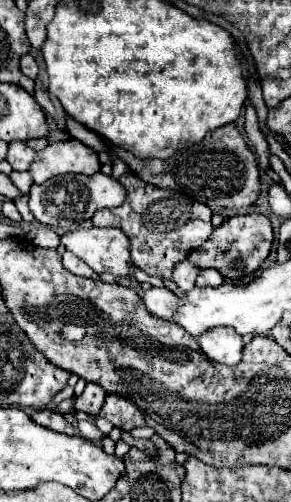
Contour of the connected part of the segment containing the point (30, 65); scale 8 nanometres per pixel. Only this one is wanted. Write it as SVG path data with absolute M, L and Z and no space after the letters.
M24 55L24 57L20 59L20 69L22 69L22 73L24 73L26 77L30 77L30 79L36 79L36 75L38 75L38 65L36 65L36 61L34 61L32 55Z

